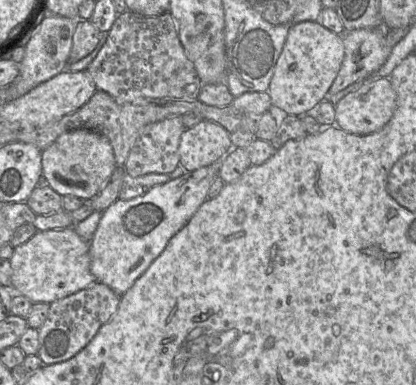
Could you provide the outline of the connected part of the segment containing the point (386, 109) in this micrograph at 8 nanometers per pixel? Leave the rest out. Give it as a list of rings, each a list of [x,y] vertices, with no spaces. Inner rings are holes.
[[[390,78],[363,84],[335,105],[337,126],[351,134],[368,135],[380,130],[392,118],[397,94]]]

